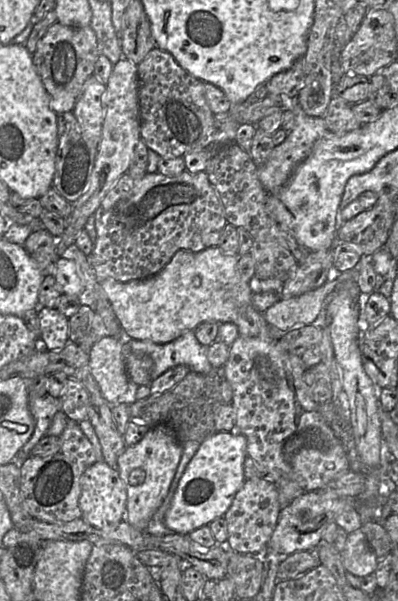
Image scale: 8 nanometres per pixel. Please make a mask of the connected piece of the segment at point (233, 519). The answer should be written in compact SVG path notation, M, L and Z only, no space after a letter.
M268 478L246 479L224 514L231 549L244 554L262 554L277 525L282 507L275 483Z

